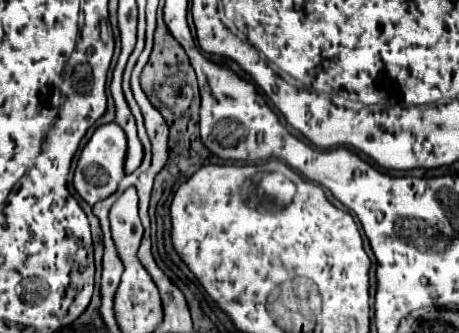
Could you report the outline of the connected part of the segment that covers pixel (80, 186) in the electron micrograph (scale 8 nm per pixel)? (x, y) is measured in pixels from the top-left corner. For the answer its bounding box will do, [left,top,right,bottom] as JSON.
[73,122,127,206]

